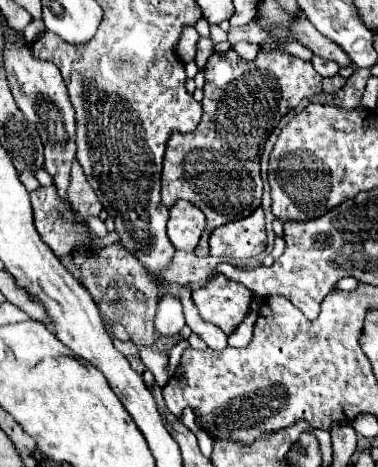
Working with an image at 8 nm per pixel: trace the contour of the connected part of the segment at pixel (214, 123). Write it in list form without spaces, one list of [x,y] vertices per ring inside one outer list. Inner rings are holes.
[[[261,49],[255,57],[255,61],[243,61],[235,55],[235,61],[239,61],[241,71],[235,77],[227,75],[227,67],[233,65],[231,59],[233,51],[227,53],[213,53],[203,69],[205,73],[205,87],[203,87],[203,117],[195,133],[175,133],[173,139],[169,139],[165,159],[163,159],[163,177],[161,177],[161,203],[165,207],[173,207],[177,199],[185,199],[199,207],[207,217],[205,233],[199,241],[199,247],[195,253],[209,253],[207,241],[213,229],[243,219],[251,215],[261,205],[261,193],[263,193],[263,181],[261,181],[261,169],[259,169],[259,157],[265,147],[267,137],[277,127],[283,115],[287,115],[291,109],[299,105],[299,101],[318,93],[335,93],[346,83],[339,74],[334,78],[322,77],[311,65],[311,61],[303,61],[299,57],[293,57],[285,53],[283,49]]]

